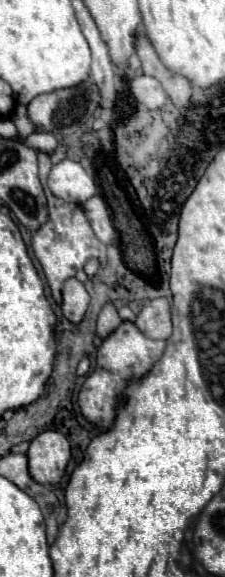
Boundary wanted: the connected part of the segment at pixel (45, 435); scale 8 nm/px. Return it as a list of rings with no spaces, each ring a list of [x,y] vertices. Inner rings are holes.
[[[57,431],[39,433],[27,451],[29,473],[41,485],[55,485],[65,475],[65,467],[71,459],[71,447],[65,435]]]

